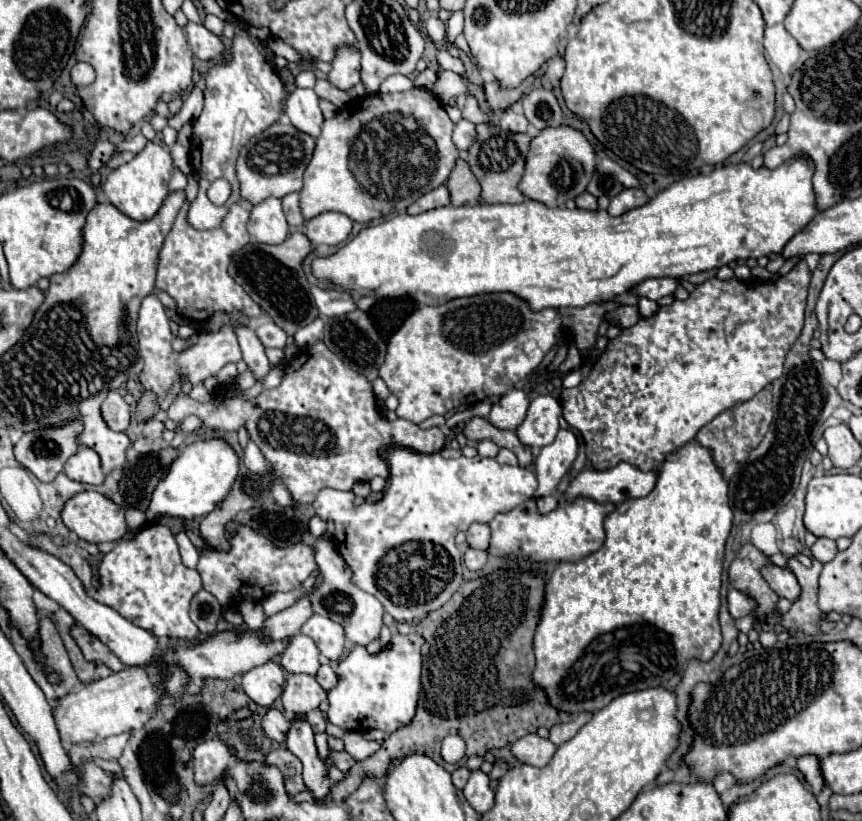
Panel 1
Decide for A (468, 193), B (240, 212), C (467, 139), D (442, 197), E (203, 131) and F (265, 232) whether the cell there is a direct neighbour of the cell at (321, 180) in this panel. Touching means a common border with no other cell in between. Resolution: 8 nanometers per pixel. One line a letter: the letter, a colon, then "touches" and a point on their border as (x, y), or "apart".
A: touches (453, 169)
B: apart
C: touches (453, 141)
D: touches (424, 194)
E: apart
F: apart

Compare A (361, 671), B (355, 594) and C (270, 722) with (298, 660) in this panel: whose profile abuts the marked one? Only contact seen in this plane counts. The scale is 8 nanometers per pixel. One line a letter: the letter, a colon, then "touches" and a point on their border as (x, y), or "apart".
A: apart
B: apart
C: apart

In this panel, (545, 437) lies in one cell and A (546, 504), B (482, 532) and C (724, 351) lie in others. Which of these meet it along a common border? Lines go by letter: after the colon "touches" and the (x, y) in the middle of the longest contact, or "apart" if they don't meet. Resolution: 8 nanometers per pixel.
A: apart
B: apart
C: touches (561, 408)

